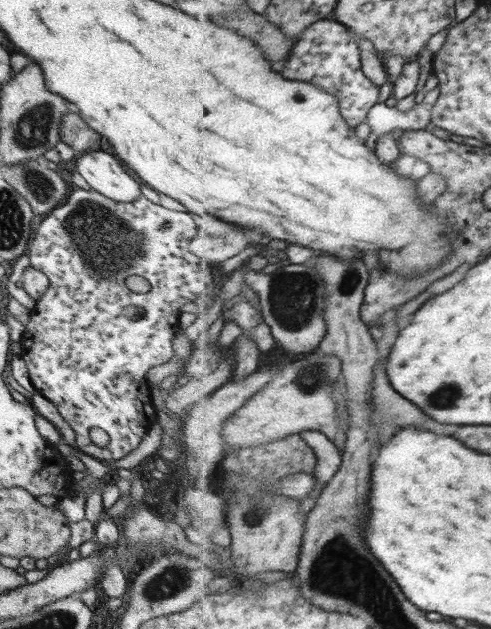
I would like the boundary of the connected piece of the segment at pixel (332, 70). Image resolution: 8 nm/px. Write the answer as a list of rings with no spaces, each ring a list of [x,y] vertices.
[[[321,20],[312,24],[293,46],[293,52],[283,68],[289,79],[311,81],[335,93],[342,104],[342,113],[354,129],[369,118],[371,108],[381,100],[381,86],[363,70],[362,48],[359,37],[349,25],[341,21]]]

